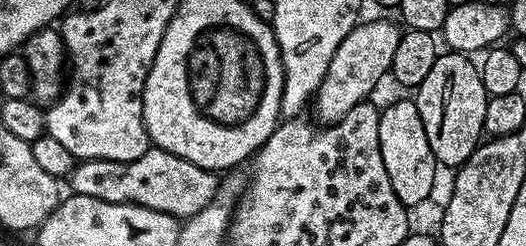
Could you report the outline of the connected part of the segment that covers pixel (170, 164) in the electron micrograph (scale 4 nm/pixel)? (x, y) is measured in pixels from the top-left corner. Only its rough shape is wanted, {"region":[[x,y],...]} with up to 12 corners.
{"region":[[155,146],[81,160],[71,191],[177,218],[218,192],[213,173]]}

